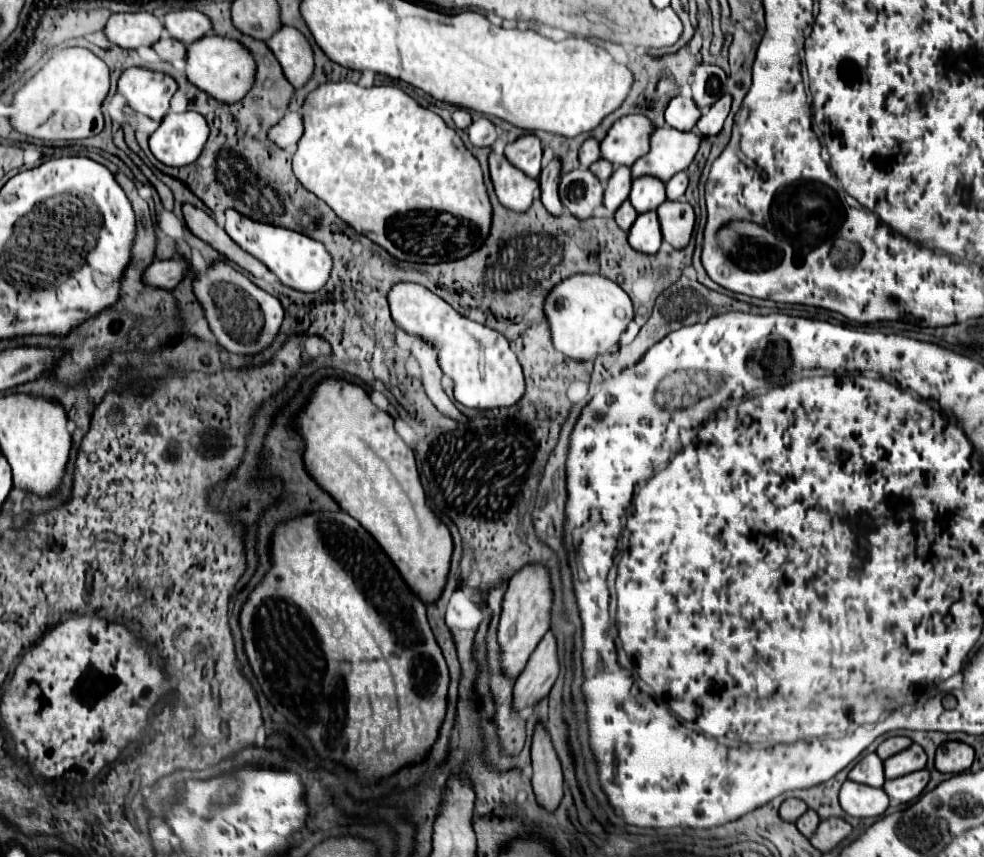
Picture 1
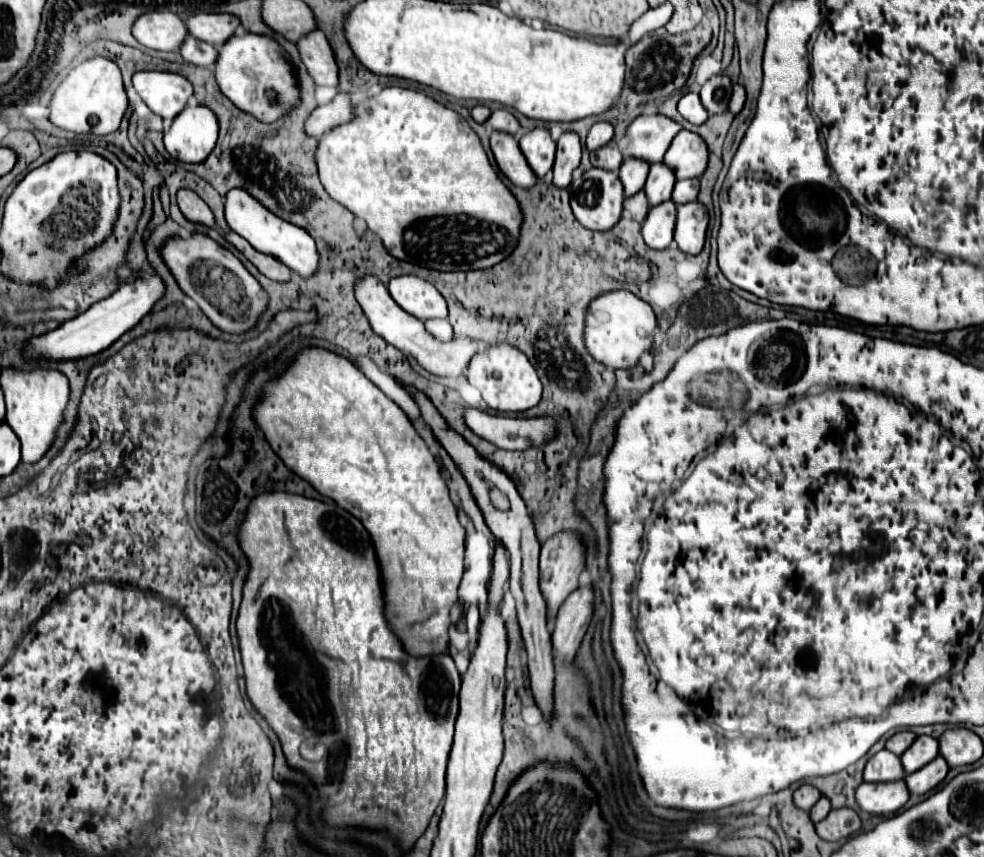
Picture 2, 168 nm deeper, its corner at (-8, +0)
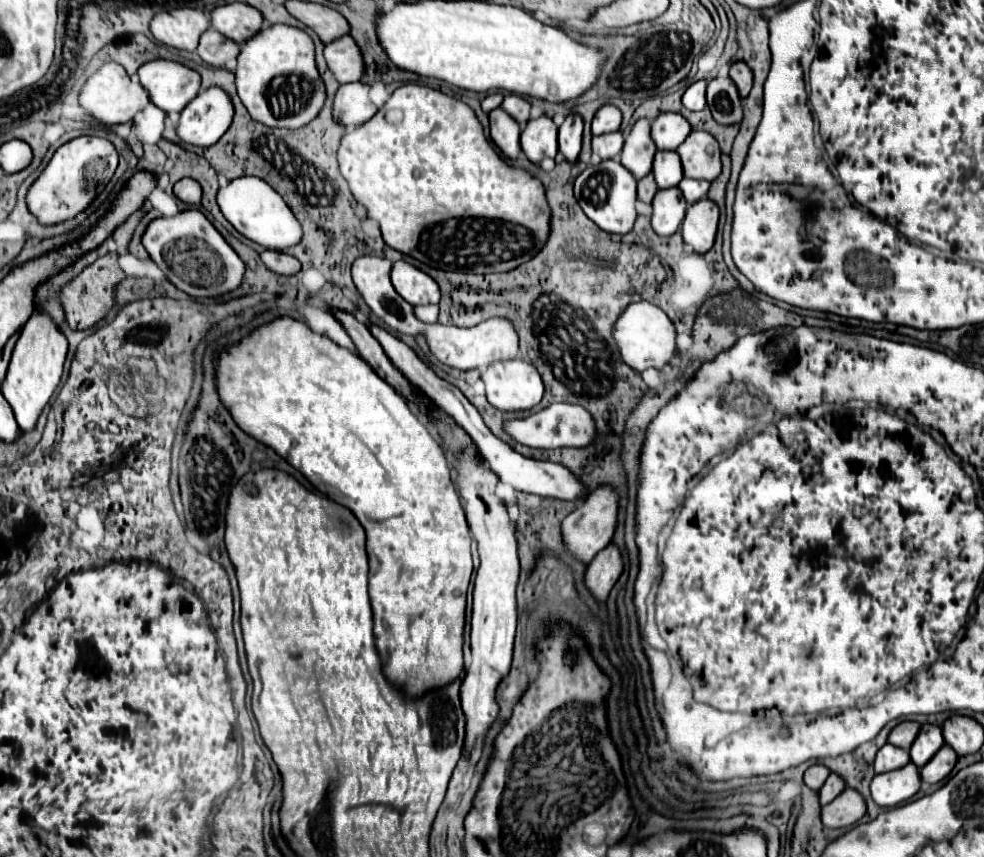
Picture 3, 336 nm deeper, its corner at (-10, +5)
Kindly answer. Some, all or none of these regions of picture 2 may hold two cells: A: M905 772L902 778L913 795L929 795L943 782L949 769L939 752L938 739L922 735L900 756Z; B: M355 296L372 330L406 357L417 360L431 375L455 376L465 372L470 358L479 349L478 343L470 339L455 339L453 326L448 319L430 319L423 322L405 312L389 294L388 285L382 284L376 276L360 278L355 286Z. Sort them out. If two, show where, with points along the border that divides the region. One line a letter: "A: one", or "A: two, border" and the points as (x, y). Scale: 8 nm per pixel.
A: two, border (940, 755), (915, 772), (905, 775)
B: two, border (424, 322), (423, 326), (440, 341), (454, 339)

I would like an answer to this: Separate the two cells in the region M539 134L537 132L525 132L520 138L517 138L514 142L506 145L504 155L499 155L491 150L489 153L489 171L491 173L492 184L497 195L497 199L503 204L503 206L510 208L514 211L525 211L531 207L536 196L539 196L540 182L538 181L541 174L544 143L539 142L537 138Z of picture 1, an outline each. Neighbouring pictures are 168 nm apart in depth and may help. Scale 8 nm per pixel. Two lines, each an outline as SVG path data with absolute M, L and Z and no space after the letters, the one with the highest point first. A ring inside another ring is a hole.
M525 132L520 138L506 145L504 155L529 178L539 179L544 143L539 142L537 132Z
M489 153L489 171L497 199L514 211L525 211L539 196L540 182L513 166L505 155Z

